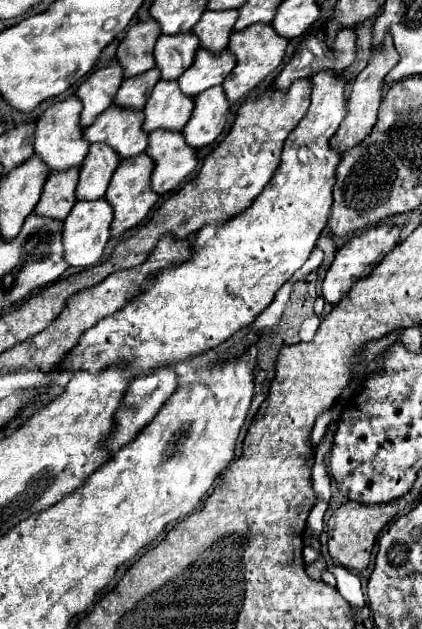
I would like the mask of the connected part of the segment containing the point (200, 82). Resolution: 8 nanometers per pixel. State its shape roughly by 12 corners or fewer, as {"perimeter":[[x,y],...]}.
{"perimeter":[[198,49],[178,79],[180,91],[196,97],[222,85],[236,59],[230,51]]}

